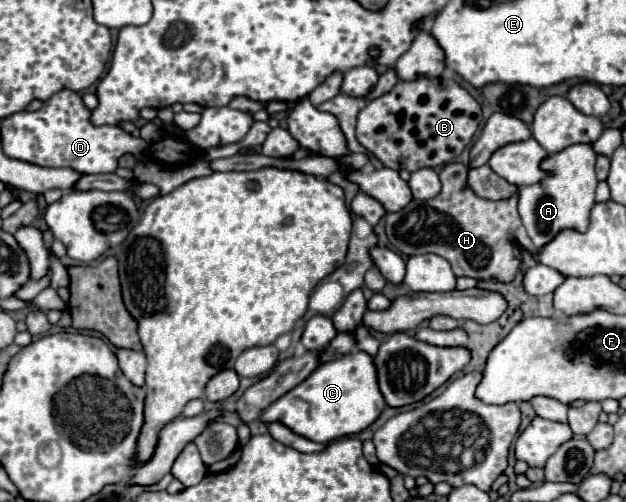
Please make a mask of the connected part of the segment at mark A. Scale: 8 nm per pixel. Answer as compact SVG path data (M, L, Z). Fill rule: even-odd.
M574 144L544 160L542 168L548 170L552 176L544 178L534 186L520 188L518 212L536 250L542 250L542 246L552 242L554 234L562 230L578 230L578 232L588 230L590 210L594 206L594 192L598 184L594 164L596 164L596 152L592 150L592 146Z

